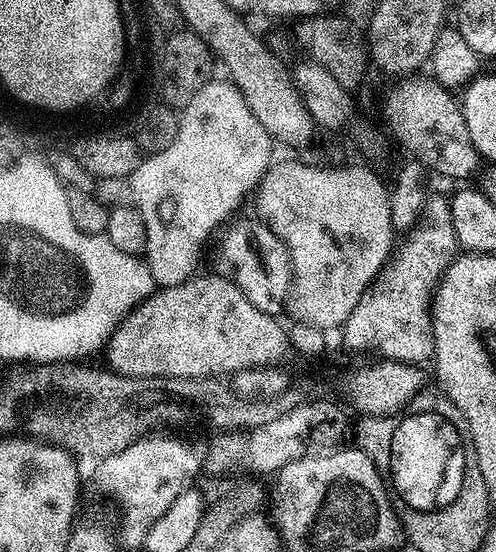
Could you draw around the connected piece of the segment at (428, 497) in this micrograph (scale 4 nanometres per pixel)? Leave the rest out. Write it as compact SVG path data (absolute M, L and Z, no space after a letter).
M412 413L409 417L400 417L396 438L393 440L394 453L386 465L389 470L392 469L390 485L395 496L400 496L408 504L409 510L443 509L458 495L466 464L466 441L462 433L461 437L446 418L436 413Z

